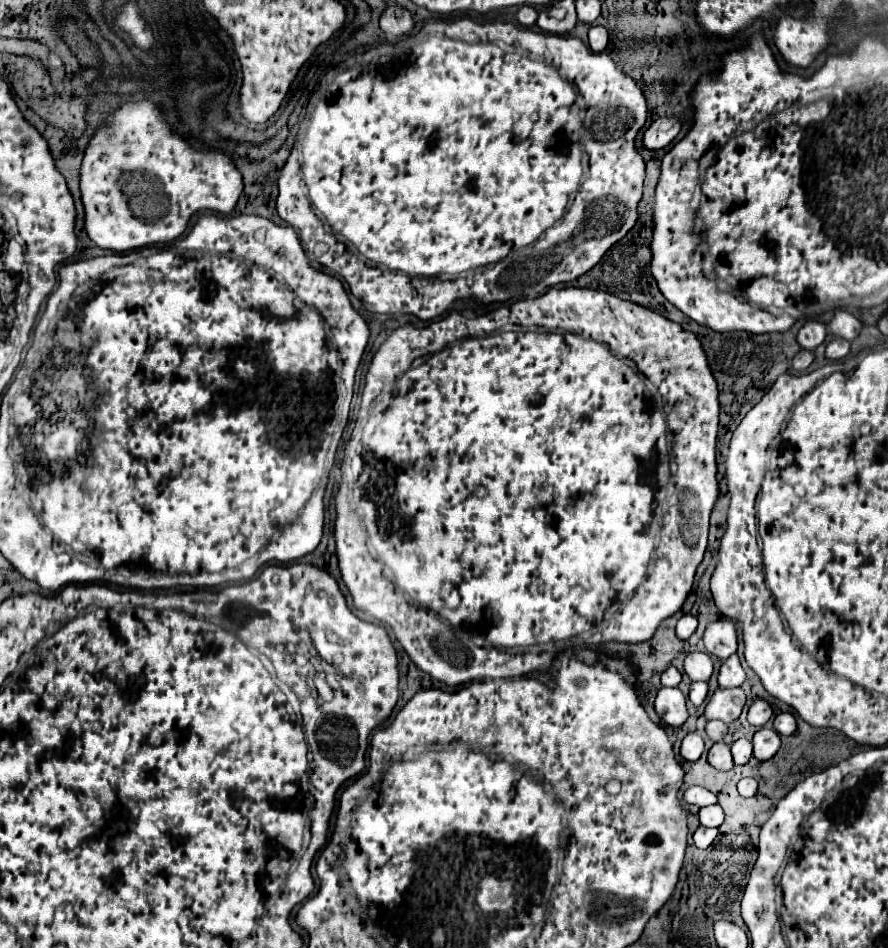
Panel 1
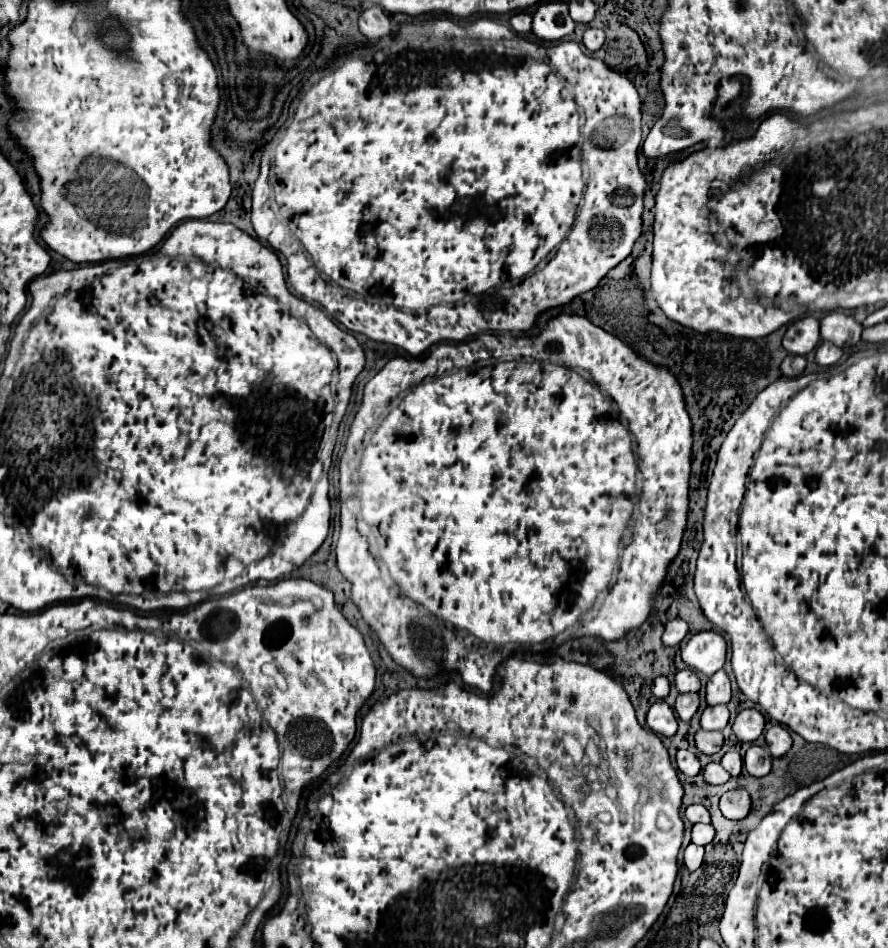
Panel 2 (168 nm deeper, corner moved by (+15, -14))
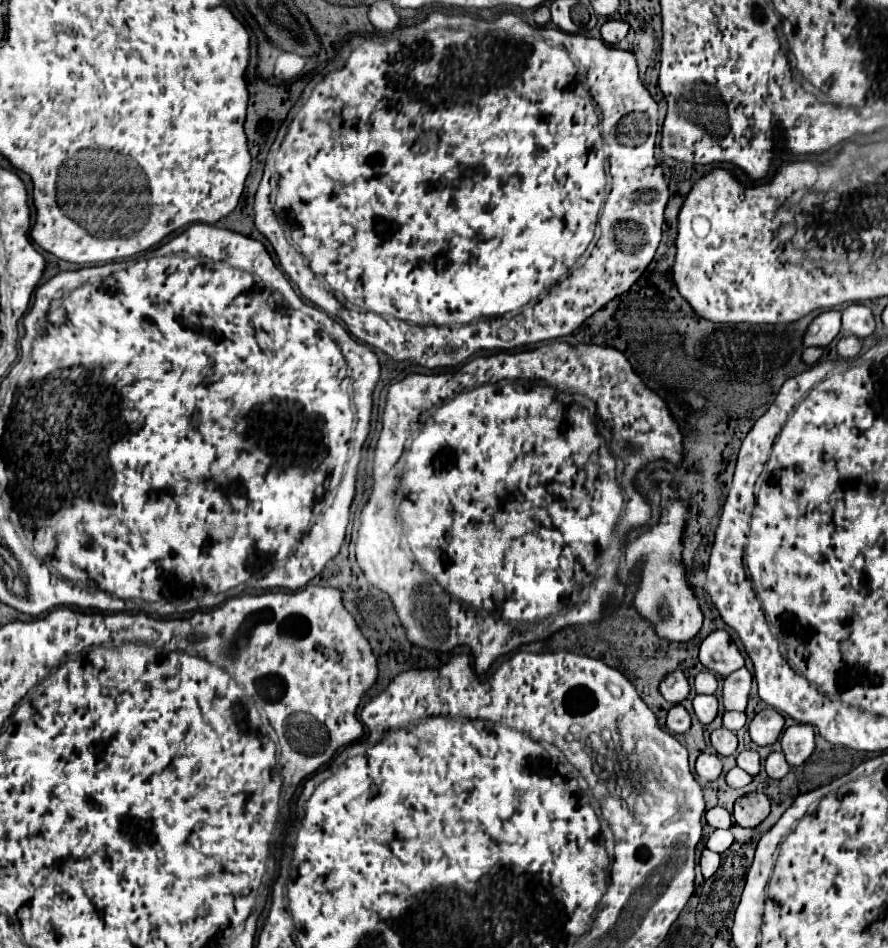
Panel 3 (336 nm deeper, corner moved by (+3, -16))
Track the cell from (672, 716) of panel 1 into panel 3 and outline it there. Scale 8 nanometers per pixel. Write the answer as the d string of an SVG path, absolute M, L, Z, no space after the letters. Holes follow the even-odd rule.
M674 704L666 716L666 728L674 734L682 734L690 730L690 714L682 704Z

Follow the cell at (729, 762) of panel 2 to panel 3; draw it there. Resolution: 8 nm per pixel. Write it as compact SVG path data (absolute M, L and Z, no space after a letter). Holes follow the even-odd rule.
M744 750L738 754L738 768L742 768L744 772L748 772L750 776L756 776L760 770L760 756L754 750Z

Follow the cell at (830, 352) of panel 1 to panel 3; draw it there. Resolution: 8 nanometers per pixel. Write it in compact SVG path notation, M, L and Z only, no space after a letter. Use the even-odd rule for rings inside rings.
M844 336L844 338L840 338L836 348L838 348L838 356L842 356L842 358L854 358L860 352L862 342L856 340L854 336Z

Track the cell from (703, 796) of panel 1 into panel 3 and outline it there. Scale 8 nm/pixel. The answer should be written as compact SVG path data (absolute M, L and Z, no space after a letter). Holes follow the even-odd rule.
M714 806L714 808L706 810L706 822L712 828L730 828L732 818L730 818L730 812L728 810L724 810L720 806Z

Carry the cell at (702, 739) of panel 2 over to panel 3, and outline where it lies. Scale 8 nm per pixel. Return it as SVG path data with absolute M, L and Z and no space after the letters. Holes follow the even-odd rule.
M718 728L710 734L710 742L714 746L714 750L720 754L720 756L730 756L736 752L736 746L738 746L738 738L734 732L726 730L726 728Z

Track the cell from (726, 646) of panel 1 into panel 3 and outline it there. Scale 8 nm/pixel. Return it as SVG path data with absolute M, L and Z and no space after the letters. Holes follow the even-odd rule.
M714 630L700 644L698 658L706 670L710 670L722 678L726 678L728 674L732 674L734 670L744 666L744 658L726 630Z

